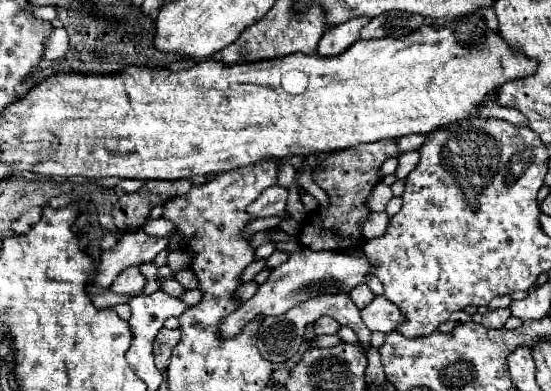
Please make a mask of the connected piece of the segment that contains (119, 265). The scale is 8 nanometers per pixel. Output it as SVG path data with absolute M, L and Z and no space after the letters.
M129 231L129 233L123 233L121 241L111 249L111 251L105 251L99 259L99 265L97 265L97 273L95 273L95 279L93 279L93 291L97 289L107 289L111 287L113 279L127 267L139 267L141 263L147 263L147 261L153 261L153 257L157 253L161 253L163 249L169 247L169 237L151 237L147 235L145 231Z

